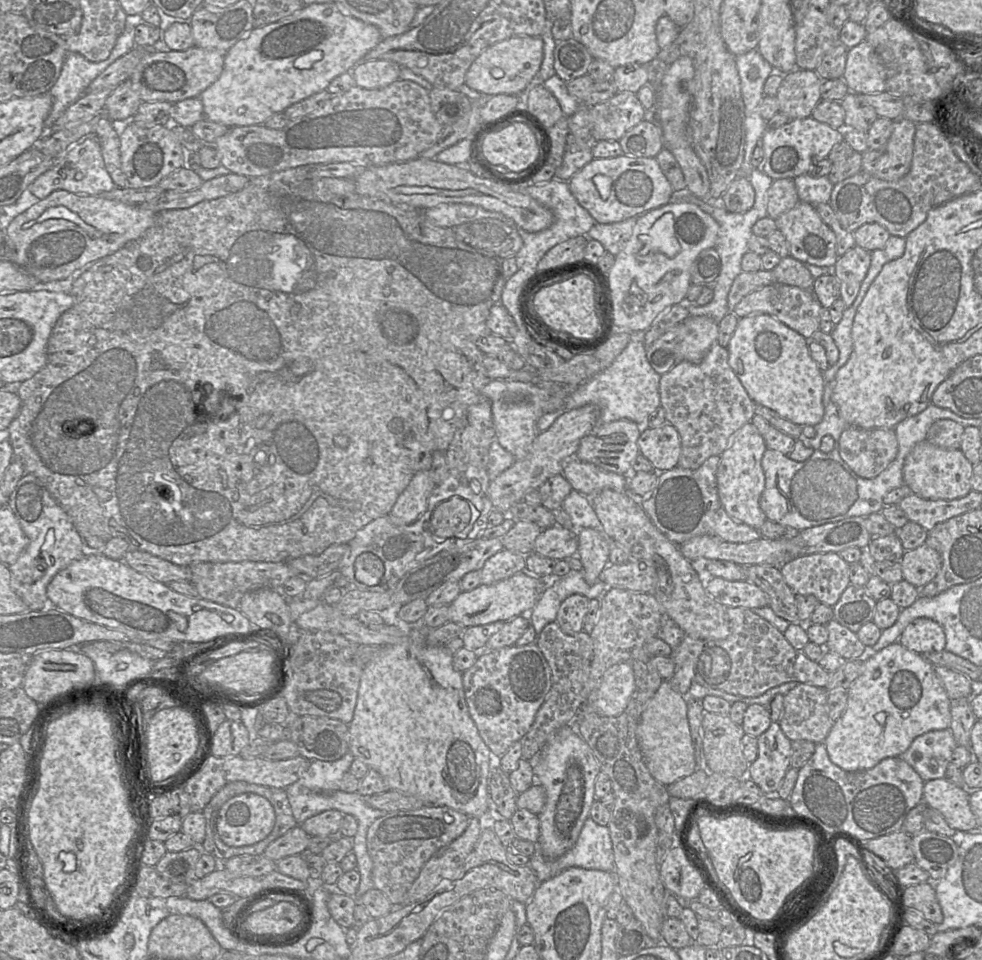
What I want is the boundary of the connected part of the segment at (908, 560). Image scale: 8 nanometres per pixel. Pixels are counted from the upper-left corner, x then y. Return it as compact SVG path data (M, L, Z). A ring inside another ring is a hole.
M926 543L905 551L901 559L903 578L917 588L922 588L937 575L942 567L942 556Z

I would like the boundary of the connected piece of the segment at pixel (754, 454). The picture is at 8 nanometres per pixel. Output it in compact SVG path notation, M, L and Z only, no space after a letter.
M746 423L732 437L730 444L720 455L717 470L717 486L721 503L726 512L738 522L760 529L767 520L760 506L760 499L765 488L765 473L762 458L767 446L762 435L752 423Z

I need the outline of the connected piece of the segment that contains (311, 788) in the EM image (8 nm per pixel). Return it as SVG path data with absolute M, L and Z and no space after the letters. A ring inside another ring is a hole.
M347 752L341 758L335 761L310 760L308 769L302 776L291 785L285 788L293 816L298 824L302 824L307 818L319 814L325 810L336 809L343 814L351 814L358 821L358 829L353 836L353 853L357 859L357 870L360 874L360 883L355 894L355 898L361 897L368 890L374 888L372 880L372 859L367 850L366 836L369 826L379 817L386 815L386 811L375 809L369 806L365 797L358 792L348 793L342 791L341 779L343 774L349 770L354 756Z

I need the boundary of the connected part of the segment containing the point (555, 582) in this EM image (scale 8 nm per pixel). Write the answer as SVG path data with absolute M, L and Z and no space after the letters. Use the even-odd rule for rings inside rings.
M570 570L566 575L558 578L544 579L547 585L532 610L528 613L530 624L533 625L536 639L543 628L556 621L561 603L572 594L582 594L589 600L601 600L606 584L597 581L589 585L584 579L582 571Z

